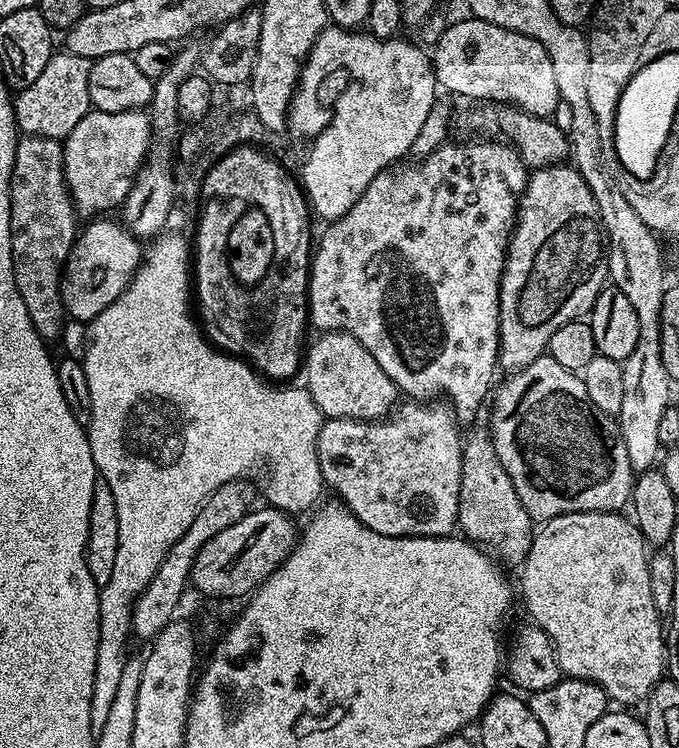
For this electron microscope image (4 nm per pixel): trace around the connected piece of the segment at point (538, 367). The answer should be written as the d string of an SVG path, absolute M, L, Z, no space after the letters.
M547 354L539 356L534 362L530 362L530 366L511 373L507 379L508 381L500 389L497 387L494 392L496 401L492 404L490 431L494 442L494 450L498 450L498 462L502 462L506 474L510 474L510 482L514 482L514 486L518 490L518 498L522 502L522 506L530 514L532 521L553 520L562 514L570 514L571 512L615 512L623 509L623 504L625 507L632 498L634 473L630 466L630 458L626 455L626 446L620 437L619 427L612 422L604 422L608 423L604 425L596 424L595 418L597 419L597 417L594 415L590 398L586 394L586 386L583 379L577 373L566 370L566 366L558 366L558 362L554 362L554 358Z

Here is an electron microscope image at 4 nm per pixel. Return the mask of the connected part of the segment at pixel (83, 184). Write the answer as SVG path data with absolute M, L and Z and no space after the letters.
M90 110L82 118L82 122L78 122L78 126L74 126L74 130L70 130L70 134L64 137L62 141L62 147L64 149L64 181L68 187L68 192L72 195L72 202L76 205L77 209L81 213L84 212L96 212L92 214L108 214L111 208L119 209L123 205L125 197L128 196L128 192L132 189L132 180L136 177L136 171L143 164L145 156L148 155L150 145L153 143L154 133L152 131L152 125L150 123L150 116L147 111L144 110L129 110L127 112L97 112Z

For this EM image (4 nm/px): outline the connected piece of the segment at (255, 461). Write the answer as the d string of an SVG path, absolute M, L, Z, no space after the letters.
M172 231L161 232L149 243L152 244L149 248L147 245L146 255L143 257L141 266L133 274L126 290L122 290L118 299L110 302L110 306L106 306L106 310L102 310L102 314L98 314L87 325L87 340L82 359L86 370L86 383L90 386L90 418L86 425L86 431L90 442L90 454L94 458L94 466L99 479L104 480L110 486L118 514L117 558L114 570L111 571L110 580L100 588L100 637L96 643L94 694L90 698L90 718L93 729L96 730L104 726L106 718L109 717L110 706L113 705L117 687L121 682L123 664L130 657L126 650L128 636L133 635L132 606L142 594L142 590L146 590L150 578L154 578L154 574L158 574L158 566L162 566L162 558L166 558L170 546L174 546L174 542L178 542L178 538L182 538L182 534L186 534L186 530L190 530L190 522L194 522L194 518L206 502L206 498L210 498L210 494L214 494L214 490L218 490L218 486L226 486L226 482L243 480L249 476L255 481L258 488L258 483L260 483L260 488L264 491L265 498L268 499L265 501L271 507L278 508L281 512L297 514L296 512L306 511L305 513L307 513L309 510L315 509L321 499L321 497L319 498L320 491L325 491L326 488L322 478L322 466L318 462L318 434L326 417L315 405L314 398L308 393L306 387L273 386L267 379L261 378L251 364L217 348L208 339L202 331L197 317L193 313L193 317L188 313L188 300L190 304L190 240L189 237L187 240L182 233Z

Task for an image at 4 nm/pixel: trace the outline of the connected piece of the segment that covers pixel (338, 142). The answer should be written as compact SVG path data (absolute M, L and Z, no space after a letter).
M326 26L300 68L300 82L288 107L286 136L308 140L308 153L300 164L298 180L311 211L315 215L317 212L324 222L340 219L379 172L411 153L414 138L418 138L418 130L422 130L422 122L430 114L430 106L437 102L438 85L429 53L400 39L379 40L364 30Z

